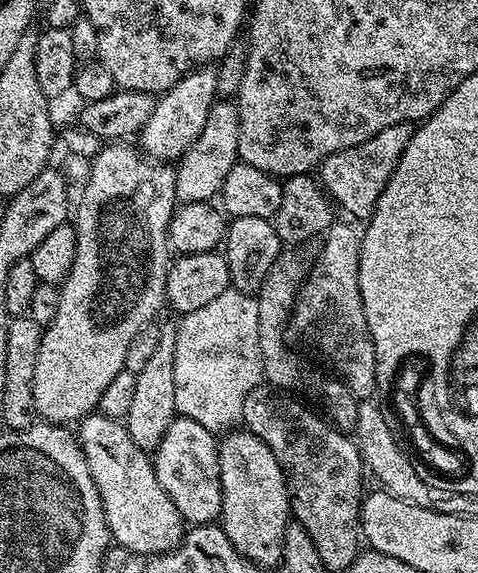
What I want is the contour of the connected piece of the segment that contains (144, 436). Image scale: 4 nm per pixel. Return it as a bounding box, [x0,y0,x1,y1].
[125,324,178,451]

